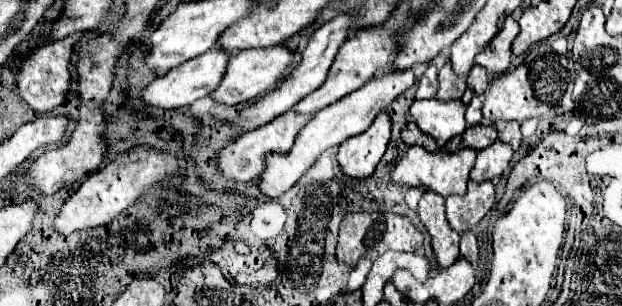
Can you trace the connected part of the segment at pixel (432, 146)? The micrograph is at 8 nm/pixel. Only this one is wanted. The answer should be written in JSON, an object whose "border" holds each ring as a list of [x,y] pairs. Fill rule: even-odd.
{"border":[[[407,122],[405,130],[401,132],[401,138],[407,146],[421,146],[427,152],[435,152],[437,150],[437,142],[431,140],[431,136],[423,136],[423,132],[419,132],[419,128],[411,122]]]}

